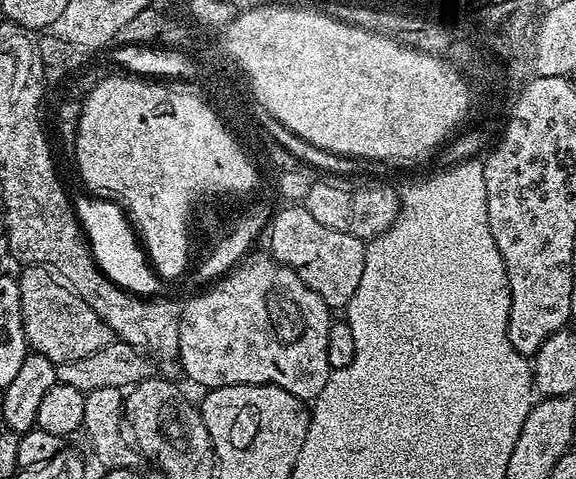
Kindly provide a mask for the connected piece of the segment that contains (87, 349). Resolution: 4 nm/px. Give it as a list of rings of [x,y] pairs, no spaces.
[[[29,265],[22,271],[17,275],[19,302],[23,304],[23,333],[32,354],[47,357],[55,364],[66,363],[91,357],[111,342],[110,329],[99,313],[48,267]]]

